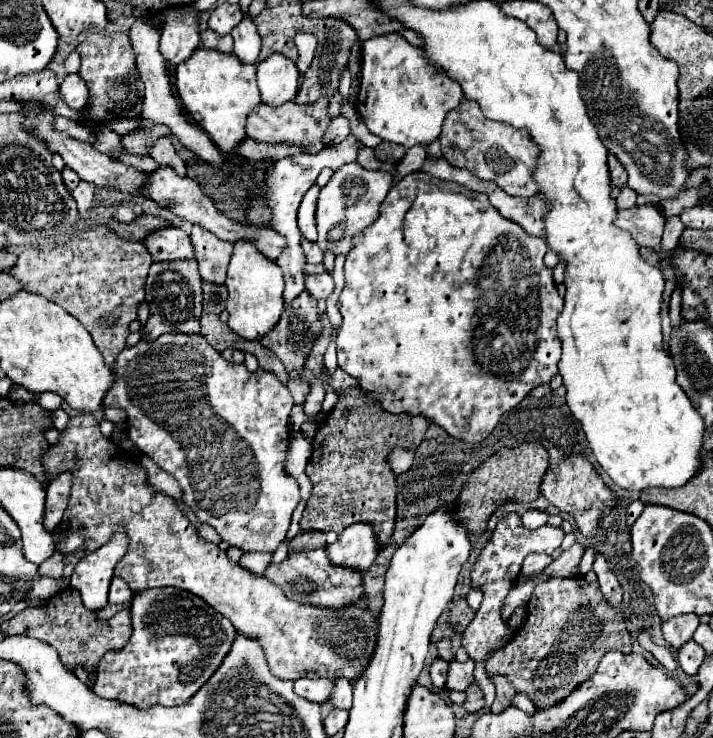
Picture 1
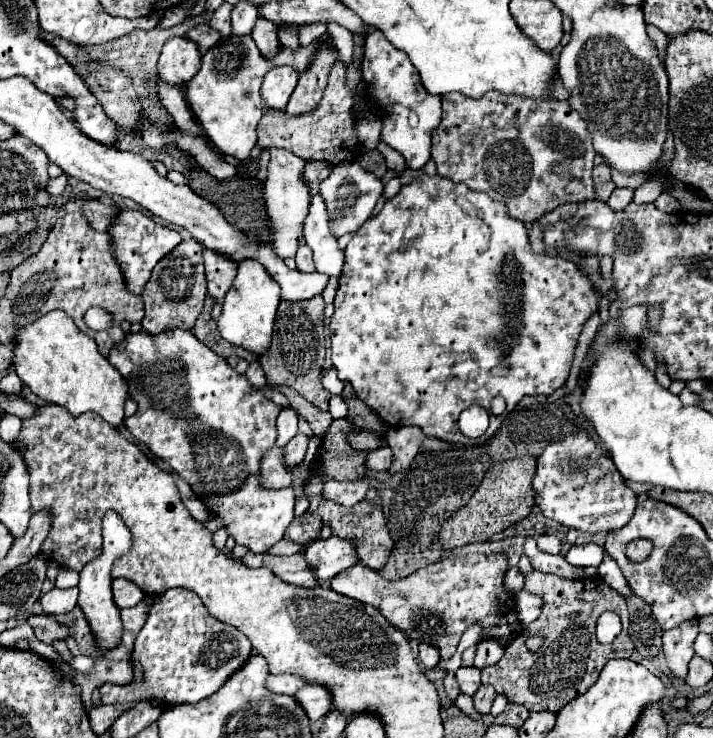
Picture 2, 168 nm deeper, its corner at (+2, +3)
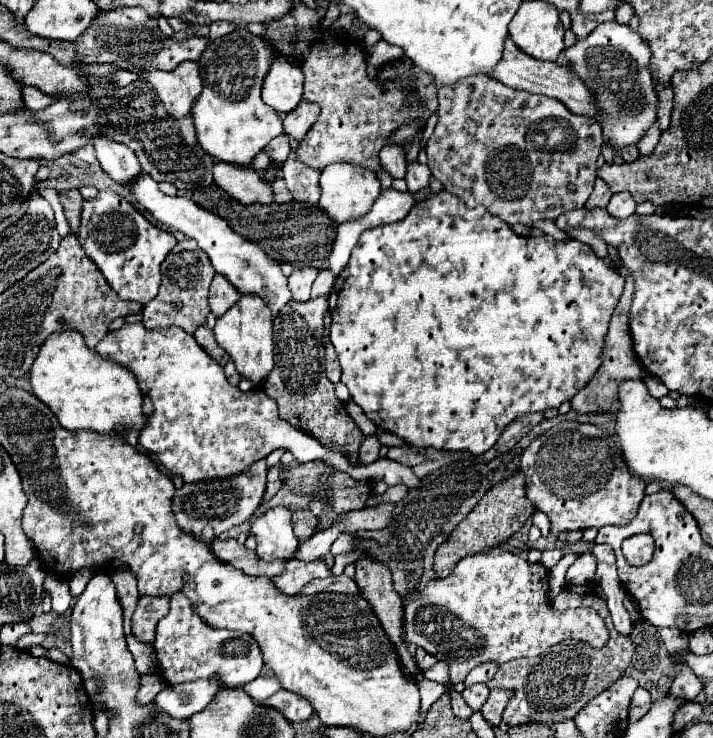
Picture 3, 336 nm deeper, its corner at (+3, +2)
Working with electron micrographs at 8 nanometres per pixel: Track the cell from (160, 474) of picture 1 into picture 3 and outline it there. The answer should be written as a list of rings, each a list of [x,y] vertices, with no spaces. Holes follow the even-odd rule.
[[[261,459],[249,471],[237,477],[185,483],[181,489],[175,491],[173,497],[173,513],[177,517],[179,527],[185,529],[187,533],[193,533],[195,537],[201,537],[201,541],[211,543],[217,535],[247,521],[255,513],[255,509],[263,503],[265,477],[267,477],[267,465],[265,459]]]

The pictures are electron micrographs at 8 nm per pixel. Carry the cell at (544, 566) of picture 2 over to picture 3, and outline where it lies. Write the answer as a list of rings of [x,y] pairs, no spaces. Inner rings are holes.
[[[583,551],[581,557],[567,569],[567,585],[585,585],[595,577],[595,559],[591,553]]]

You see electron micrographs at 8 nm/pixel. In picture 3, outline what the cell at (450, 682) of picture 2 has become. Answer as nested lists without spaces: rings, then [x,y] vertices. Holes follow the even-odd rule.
[[[449,685],[449,697],[451,697],[451,707],[453,713],[461,719],[469,719],[469,715],[473,713],[473,709],[469,709],[469,705],[465,705],[465,699],[461,697],[461,693],[457,693],[451,685]]]

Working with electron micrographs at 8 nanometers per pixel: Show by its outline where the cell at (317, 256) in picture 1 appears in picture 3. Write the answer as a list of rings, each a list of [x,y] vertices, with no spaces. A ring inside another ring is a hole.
[[[301,267],[295,269],[289,277],[289,287],[293,291],[293,299],[297,301],[309,301],[309,293],[311,293],[311,283],[315,281],[319,269],[315,267]]]

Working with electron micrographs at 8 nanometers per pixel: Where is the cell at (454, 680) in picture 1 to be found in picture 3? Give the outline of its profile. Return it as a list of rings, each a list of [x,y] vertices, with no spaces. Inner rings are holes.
[[[477,683],[477,685],[465,687],[465,691],[463,691],[461,695],[463,695],[463,699],[467,701],[467,705],[469,705],[473,711],[477,711],[477,709],[481,709],[481,705],[485,703],[485,699],[487,699],[487,695],[489,695],[489,689],[487,689],[487,685]]]

